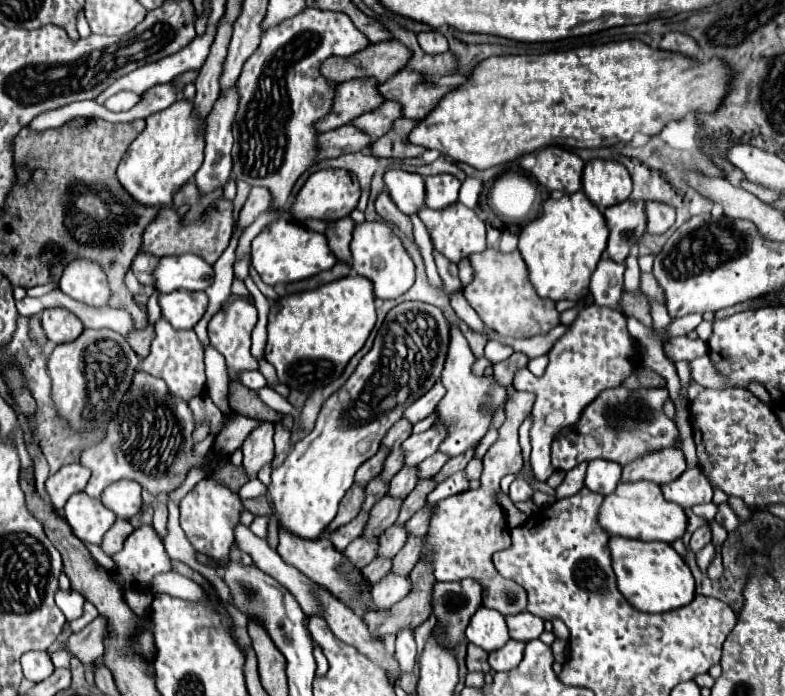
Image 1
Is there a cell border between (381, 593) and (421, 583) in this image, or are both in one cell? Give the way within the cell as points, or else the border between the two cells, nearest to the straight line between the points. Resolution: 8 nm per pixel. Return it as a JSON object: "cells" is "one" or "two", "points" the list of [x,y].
{"cells":"two","points":[[370,609],[373,612],[386,612],[394,608],[394,605],[397,605],[398,601],[401,601],[410,592],[411,581],[409,576]]}

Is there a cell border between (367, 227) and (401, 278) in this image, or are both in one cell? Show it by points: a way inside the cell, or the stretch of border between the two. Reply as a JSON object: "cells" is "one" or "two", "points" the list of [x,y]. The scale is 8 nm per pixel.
{"cells":"one","points":[[373,247],[392,264]]}

